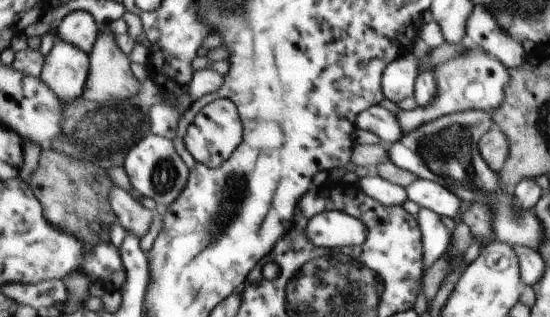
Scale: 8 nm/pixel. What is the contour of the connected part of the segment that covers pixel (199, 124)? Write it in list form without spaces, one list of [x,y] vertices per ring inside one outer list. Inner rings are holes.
[[[217,97],[203,106],[194,116],[194,122],[187,128],[185,147],[187,152],[203,166],[217,168],[230,157],[242,142],[242,123],[238,109],[228,98]]]

